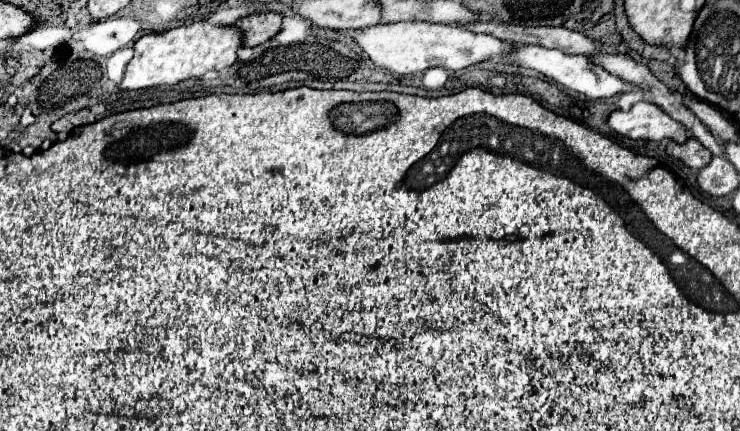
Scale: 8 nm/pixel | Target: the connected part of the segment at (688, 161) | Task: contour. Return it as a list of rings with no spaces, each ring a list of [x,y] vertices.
[[[688,138],[684,144],[670,140],[666,146],[666,152],[674,158],[680,158],[692,170],[702,170],[712,160],[712,152],[706,150],[704,146],[700,146],[700,142],[696,142],[696,138]]]

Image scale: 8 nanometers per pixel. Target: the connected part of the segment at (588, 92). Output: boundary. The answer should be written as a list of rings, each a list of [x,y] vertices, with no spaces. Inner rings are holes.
[[[520,46],[514,54],[512,60],[524,68],[538,70],[540,74],[552,78],[554,82],[562,84],[568,90],[576,90],[584,94],[586,98],[598,100],[598,98],[612,98],[616,94],[622,94],[626,90],[638,90],[638,86],[624,82],[622,78],[616,78],[614,74],[608,74],[602,66],[596,66],[588,56],[576,56],[576,54],[564,54],[560,50],[550,50],[544,46]]]

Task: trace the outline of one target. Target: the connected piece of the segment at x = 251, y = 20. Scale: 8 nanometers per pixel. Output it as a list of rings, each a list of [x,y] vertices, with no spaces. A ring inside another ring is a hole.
[[[278,12],[250,14],[238,20],[236,26],[244,34],[244,46],[256,46],[278,34],[278,30],[282,28],[282,14]]]

